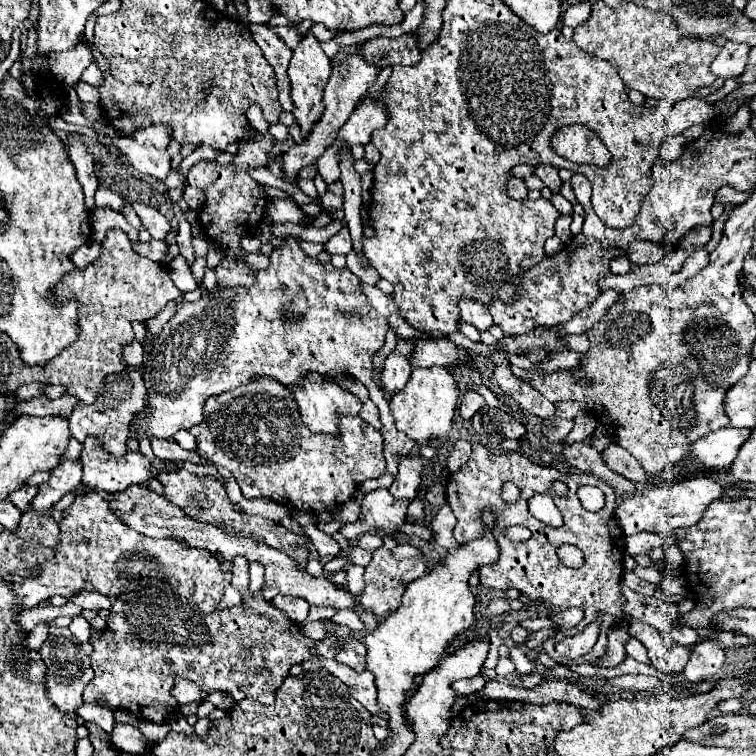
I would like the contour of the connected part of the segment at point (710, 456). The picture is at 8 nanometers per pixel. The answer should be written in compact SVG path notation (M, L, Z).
M724 427L708 433L698 439L690 451L690 465L696 465L702 471L722 471L732 465L740 445L750 437L752 429L734 429Z

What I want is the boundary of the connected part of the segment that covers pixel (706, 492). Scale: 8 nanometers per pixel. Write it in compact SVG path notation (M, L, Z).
M690 477L674 485L652 485L644 491L638 489L632 495L626 495L616 507L616 519L624 531L624 535L636 535L640 531L656 533L664 539L670 539L678 529L686 529L700 521L700 515L708 509L708 505L716 499L724 497L724 487L712 477Z

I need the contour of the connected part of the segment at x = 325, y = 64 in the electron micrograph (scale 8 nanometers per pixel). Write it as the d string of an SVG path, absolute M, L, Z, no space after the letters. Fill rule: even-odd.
M314 35L304 37L300 41L300 45L294 49L294 55L292 55L292 61L290 61L290 67L288 67L288 77L290 77L290 85L292 85L290 87L290 97L294 101L292 115L294 115L294 121L298 123L304 139L312 133L314 123L324 113L322 93L324 93L324 85L328 83L330 73L332 73L332 65L330 65L330 59L324 55L324 51L320 47L320 41Z

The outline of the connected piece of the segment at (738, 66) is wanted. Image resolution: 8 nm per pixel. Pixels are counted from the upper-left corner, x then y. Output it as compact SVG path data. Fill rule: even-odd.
M726 41L726 45L722 47L722 51L718 53L718 57L710 65L712 73L716 77L722 77L722 79L742 75L744 73L744 67L746 67L748 51L750 51L748 45Z

